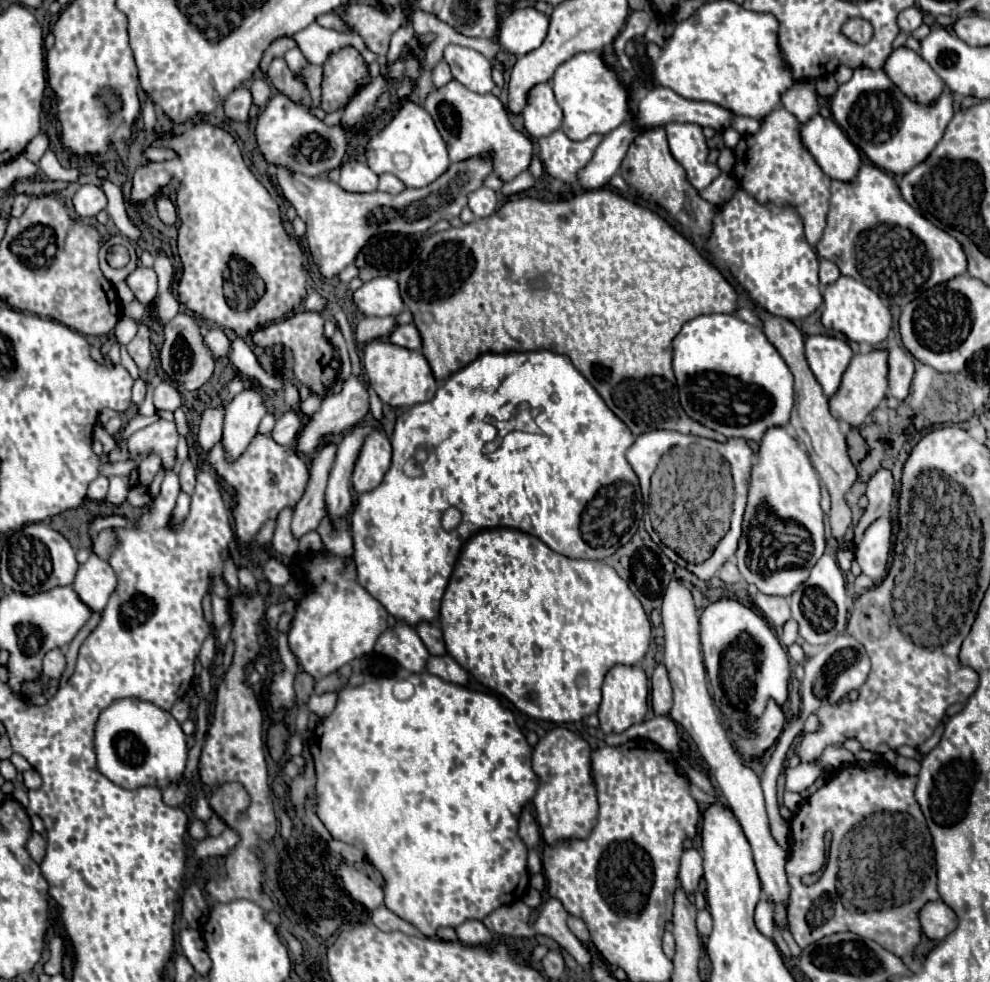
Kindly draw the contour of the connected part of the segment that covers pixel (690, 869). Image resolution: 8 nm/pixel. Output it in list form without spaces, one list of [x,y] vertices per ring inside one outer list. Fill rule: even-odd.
[[[685,849],[681,855],[681,867],[679,867],[679,883],[687,893],[693,893],[699,885],[699,879],[703,877],[703,865],[701,855],[697,849]]]

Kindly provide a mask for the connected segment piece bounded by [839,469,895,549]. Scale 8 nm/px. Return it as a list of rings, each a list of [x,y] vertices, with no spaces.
[[[879,469],[867,483],[867,499],[869,499],[869,505],[863,513],[863,517],[859,519],[859,523],[853,527],[853,539],[849,543],[839,543],[839,549],[841,547],[857,547],[865,529],[877,521],[879,517],[885,517],[889,515],[889,505],[891,505],[891,499],[893,499],[893,475],[891,471],[887,469]]]

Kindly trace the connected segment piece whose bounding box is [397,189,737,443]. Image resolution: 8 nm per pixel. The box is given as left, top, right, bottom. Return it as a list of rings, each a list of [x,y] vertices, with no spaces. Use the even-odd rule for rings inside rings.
[[[595,189],[595,191],[583,191],[565,199],[555,199],[555,201],[543,201],[535,197],[521,197],[521,199],[511,199],[507,201],[499,211],[495,211],[489,217],[471,221],[461,227],[451,227],[447,231],[439,231],[429,235],[421,251],[417,255],[417,261],[411,263],[407,269],[399,273],[399,293],[405,303],[405,307],[413,313],[413,325],[421,333],[421,353],[429,361],[435,379],[443,381],[451,373],[459,371],[473,359],[477,359],[481,353],[507,353],[507,351],[537,351],[537,349],[551,349],[559,351],[561,355],[567,355],[577,371],[583,373],[583,377],[597,389],[597,393],[603,397],[607,407],[631,429],[633,435],[641,435],[645,431],[653,429],[671,429],[687,435],[697,435],[713,441],[727,441],[721,433],[709,431],[707,427],[701,427],[699,423],[693,423],[681,411],[679,407],[679,397],[677,397],[677,385],[673,379],[673,369],[671,369],[671,359],[673,359],[673,349],[671,341],[673,335],[681,329],[681,323],[687,323],[693,319],[693,315],[705,315],[705,313],[733,313],[737,309],[737,293],[731,284],[723,277],[722,273],[711,263],[707,263],[699,251],[681,235],[677,233],[665,219],[661,219],[657,213],[651,209],[637,204],[633,200],[626,199],[609,191],[609,189]],[[531,273],[545,273],[545,283],[547,287],[533,287],[531,285]]]

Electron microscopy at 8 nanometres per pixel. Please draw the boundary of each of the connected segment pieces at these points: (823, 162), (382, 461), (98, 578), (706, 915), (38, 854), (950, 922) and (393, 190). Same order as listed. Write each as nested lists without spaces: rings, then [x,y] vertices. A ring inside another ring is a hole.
[[[815,115],[809,123],[801,125],[801,139],[831,179],[843,183],[855,179],[861,167],[861,155],[833,119]]]
[[[371,431],[357,455],[353,467],[353,489],[357,493],[373,491],[391,463],[391,441],[383,431]]]
[[[89,557],[87,563],[79,565],[73,589],[81,597],[83,603],[87,603],[93,611],[103,611],[111,593],[117,587],[117,575],[113,567],[99,559],[99,557]]]
[[[701,909],[697,913],[697,931],[701,937],[707,937],[713,929],[713,919],[711,919],[711,913],[707,909]]]
[[[31,833],[31,837],[29,837],[29,841],[27,841],[27,851],[29,851],[29,855],[37,861],[37,863],[41,863],[41,859],[45,857],[45,839],[43,839],[43,835],[39,835],[39,833]]]
[[[941,899],[925,903],[925,907],[919,911],[919,921],[923,933],[935,941],[945,939],[957,927],[957,915]]]
[[[383,173],[383,175],[379,175],[379,191],[397,195],[397,191],[403,191],[403,189],[405,189],[405,185],[403,185],[401,179],[397,179],[395,175],[391,175],[391,173]]]

